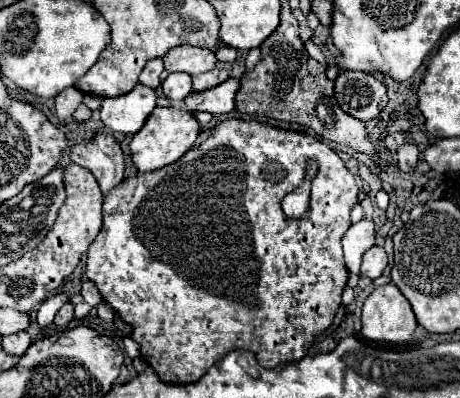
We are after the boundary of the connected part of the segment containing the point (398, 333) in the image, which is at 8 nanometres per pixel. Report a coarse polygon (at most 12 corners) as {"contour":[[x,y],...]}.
{"contour":[[394,283],[376,287],[362,307],[362,335],[406,343],[416,329]]}

